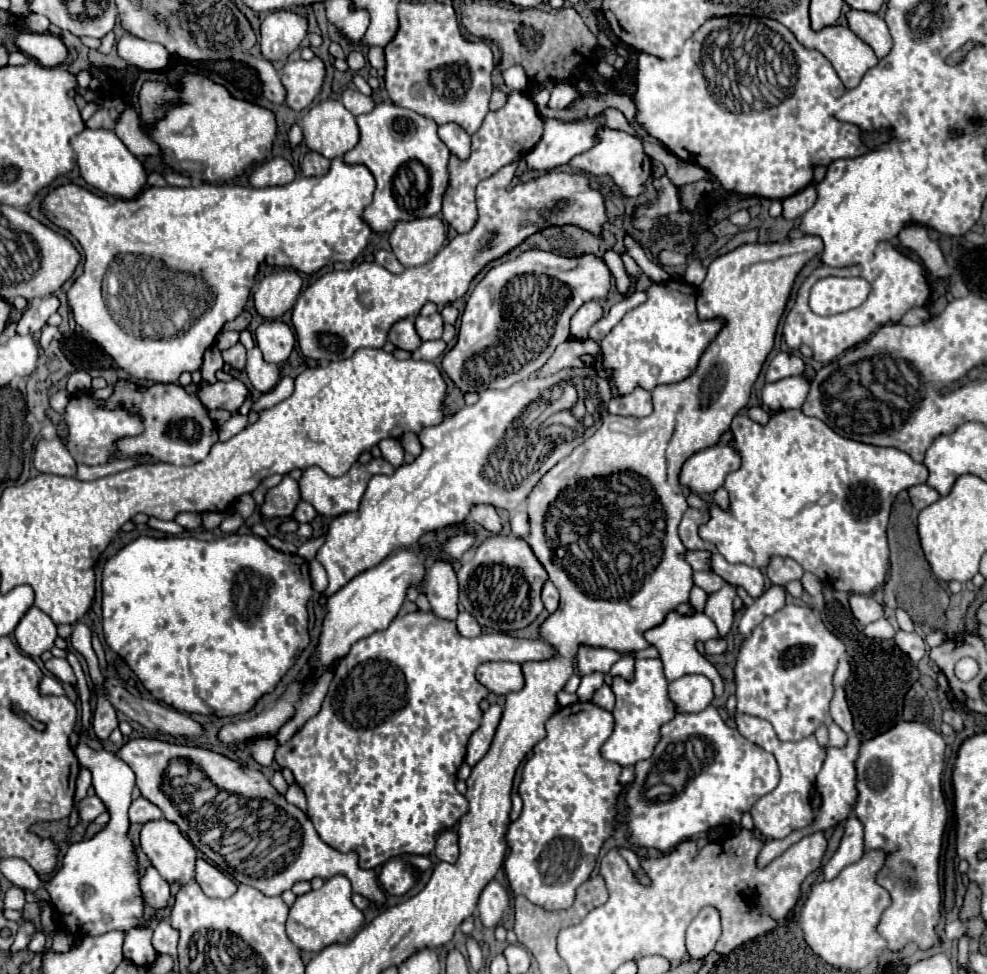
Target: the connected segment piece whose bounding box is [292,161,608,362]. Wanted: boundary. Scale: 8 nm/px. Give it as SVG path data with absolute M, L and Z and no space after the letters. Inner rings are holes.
M518 163L504 166L478 184L478 220L474 228L450 240L434 260L406 268L402 274L392 274L376 262L362 262L344 272L330 272L308 286L292 310L292 324L302 354L320 362L332 362L350 358L358 348L382 348L394 322L416 316L426 302L434 302L436 306L456 302L468 292L470 282L486 264L506 256L542 228L574 224L586 232L594 232L594 236L602 236L608 222L606 204L602 194L590 188L584 172L550 170L510 189Z

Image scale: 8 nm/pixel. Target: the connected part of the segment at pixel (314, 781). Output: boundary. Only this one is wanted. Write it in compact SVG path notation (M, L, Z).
M410 612L406 616L398 616L390 622L386 630L374 632L368 638L362 638L352 646L352 650L340 660L334 680L330 684L330 690L322 702L322 710L310 718L284 746L278 746L276 750L276 762L280 768L290 768L294 774L296 784L304 790L308 798L308 816L318 832L318 836L330 844L332 848L340 852L356 852L360 858L360 866L364 870L374 870L388 862L394 856L402 854L420 854L420 856L430 856L434 850L434 840L442 830L450 830L466 812L468 812L468 800L456 790L456 772L460 764L464 762L466 756L466 744L468 738L480 728L482 722L482 710L480 702L488 696L488 688L482 686L476 680L476 668L482 662L490 660L508 660L508 662L530 662L530 660L548 660L554 658L558 652L554 650L552 644L544 640L526 640L526 638L514 638L508 633L491 632L480 634L476 638L464 638L454 622L436 618L432 612Z

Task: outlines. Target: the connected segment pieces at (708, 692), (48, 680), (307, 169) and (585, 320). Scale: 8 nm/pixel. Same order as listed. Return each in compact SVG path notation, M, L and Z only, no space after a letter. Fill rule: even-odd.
M682 676L668 684L668 696L680 714L696 714L704 710L714 694L712 694L712 682L706 676Z
M42 676L38 688L40 688L40 694L48 694L48 696L50 694L54 694L54 696L60 694L60 682L54 676Z
M308 152L302 160L304 176L322 176L328 172L328 168L330 168L330 160L318 152Z
M586 302L574 316L570 322L570 334L574 340L586 340L588 338L588 330L594 322L598 322L602 318L602 306L598 302Z

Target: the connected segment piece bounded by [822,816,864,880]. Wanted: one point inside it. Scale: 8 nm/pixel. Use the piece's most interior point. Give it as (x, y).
(850, 850)

